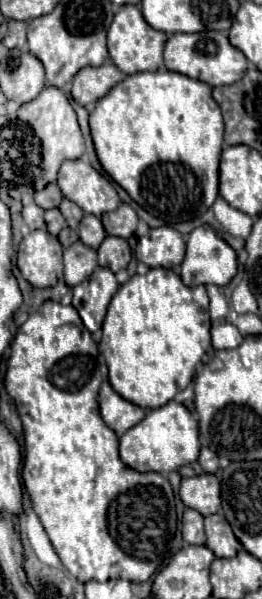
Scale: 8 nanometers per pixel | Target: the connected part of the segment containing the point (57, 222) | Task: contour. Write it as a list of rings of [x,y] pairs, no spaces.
[[[51,208],[51,210],[45,212],[45,222],[47,222],[47,230],[53,236],[57,236],[61,232],[61,228],[65,226],[65,218],[63,218],[63,214],[57,208]]]

